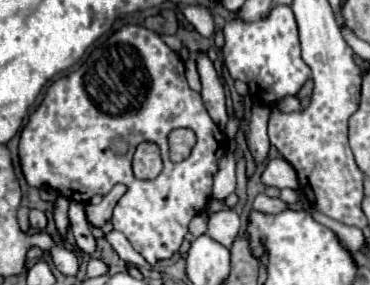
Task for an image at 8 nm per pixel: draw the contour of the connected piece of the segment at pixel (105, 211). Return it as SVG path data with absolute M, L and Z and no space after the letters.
M116 184L104 198L98 206L94 204L84 204L84 214L86 214L86 220L88 224L92 224L94 228L102 228L106 220L112 218L112 208L114 204L120 200L120 196L126 192L126 186L124 184Z

